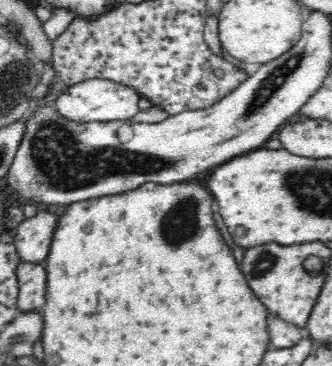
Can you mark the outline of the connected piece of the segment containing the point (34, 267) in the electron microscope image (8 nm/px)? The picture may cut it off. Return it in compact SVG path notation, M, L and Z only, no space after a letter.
M21 262L16 270L19 285L17 310L21 314L42 314L45 304L44 290L47 288L47 271L43 264Z

